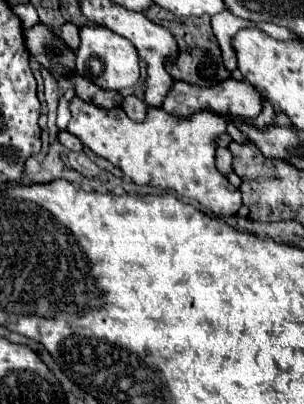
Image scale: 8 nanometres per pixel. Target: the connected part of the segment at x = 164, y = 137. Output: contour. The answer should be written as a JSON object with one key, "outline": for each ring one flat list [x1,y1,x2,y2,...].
{"outline":[[74,96,70,100,72,134,82,140,94,154,118,166,134,184,168,188,182,198,198,200,218,216,236,214,242,206,240,190,230,186,214,164,214,138,226,130,226,118,208,112,196,112,188,120,172,118,160,108,150,108,144,122,134,122,122,108,100,108]]}

